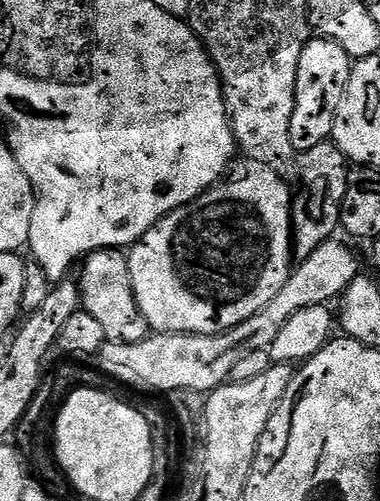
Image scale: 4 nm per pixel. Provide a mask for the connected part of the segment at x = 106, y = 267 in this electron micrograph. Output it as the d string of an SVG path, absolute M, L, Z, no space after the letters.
M99 248L90 252L82 261L78 283L83 311L89 312L106 329L106 338L114 344L142 342L150 335L150 329L136 301L134 286L130 282L130 266L127 255L118 248Z

